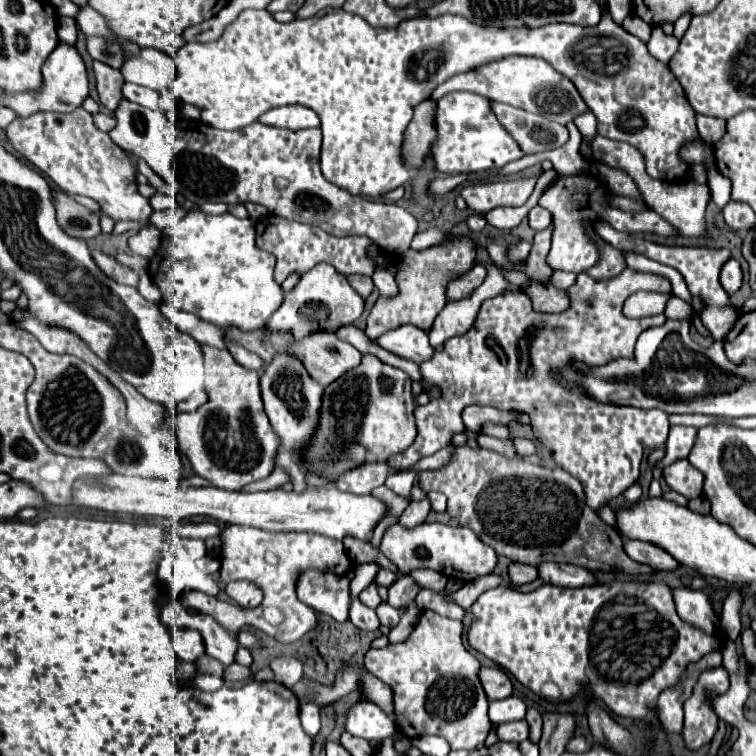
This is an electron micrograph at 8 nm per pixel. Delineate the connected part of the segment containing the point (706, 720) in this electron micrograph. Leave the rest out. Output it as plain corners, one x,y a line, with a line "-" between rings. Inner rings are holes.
724,666
708,668
698,676
692,696
684,702
682,738
688,750
700,750
711,743
718,729
719,718
711,708
714,696
722,696
730,686

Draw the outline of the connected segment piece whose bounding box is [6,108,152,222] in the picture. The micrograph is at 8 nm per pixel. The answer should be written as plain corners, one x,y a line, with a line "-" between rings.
76,108
68,114
36,112
28,118
16,118
6,134
14,150
42,170
66,194
94,198
102,206
102,212
106,212
114,222
150,222
152,208
138,192
134,164
106,132
94,128
92,116
84,108

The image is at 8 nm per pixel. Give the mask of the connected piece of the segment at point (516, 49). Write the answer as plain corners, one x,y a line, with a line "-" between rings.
324,8
310,18
288,24
276,22
268,10
246,10
238,16
238,20
234,20
234,24
226,26
226,32
218,40
208,44
186,44
176,52
174,60
178,76
174,90
184,102
202,110
202,122
220,130
238,130
256,122
268,108
276,106
302,104
306,108
314,108
322,120
320,128
324,140
320,166
324,178
354,196
378,198
402,186
410,178
410,170
400,162
400,142
408,122
412,120
414,108
448,78
514,54
544,58
560,74
570,78
596,116
598,134
610,140
628,142
644,152
648,164
646,172
652,178
688,180
690,164
682,160
680,150
688,142
700,138
696,128
696,110
670,66
656,60
640,38
624,30
622,25
614,24
608,12
602,14
600,24
594,28
572,24
548,24
542,28
478,28
466,18
420,17
402,20
390,30
374,30
366,20
344,12
342,8

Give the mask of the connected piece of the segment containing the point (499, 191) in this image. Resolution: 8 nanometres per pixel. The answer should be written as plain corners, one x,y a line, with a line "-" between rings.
544,170
508,182
492,182
492,184
472,184
462,188
460,196
466,200
468,208
478,214
488,214
500,206
522,206
530,198
540,174

